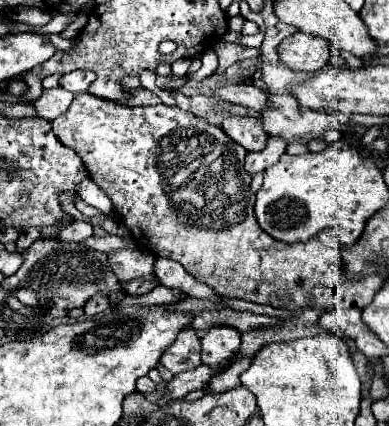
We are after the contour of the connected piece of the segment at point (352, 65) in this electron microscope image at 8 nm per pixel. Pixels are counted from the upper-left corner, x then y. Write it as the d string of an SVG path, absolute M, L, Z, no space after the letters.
M332 44L331 48L333 48L333 52L331 52L331 54L340 54L345 59L347 68L349 68L350 70L356 70L357 68L363 67L363 62L352 53L340 50Z

